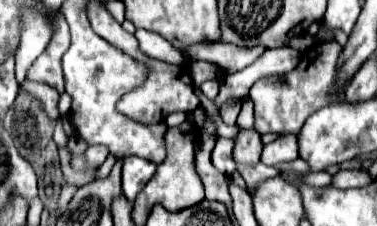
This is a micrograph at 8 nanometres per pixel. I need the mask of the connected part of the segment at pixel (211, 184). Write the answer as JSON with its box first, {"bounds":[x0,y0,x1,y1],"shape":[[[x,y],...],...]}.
{"bounds":[195,132,231,206],"shape":[[[201,132],[199,142],[197,142],[197,154],[195,154],[195,166],[197,172],[203,180],[205,186],[205,198],[207,200],[217,200],[223,202],[225,206],[231,206],[231,194],[229,194],[229,178],[221,174],[213,164],[211,164],[211,150],[215,142],[209,134]]]}

